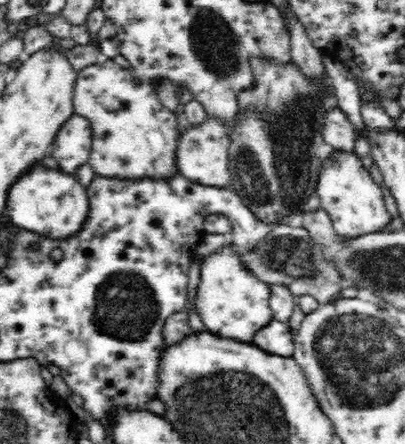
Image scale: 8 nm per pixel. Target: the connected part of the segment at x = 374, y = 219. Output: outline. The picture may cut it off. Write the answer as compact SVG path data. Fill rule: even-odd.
M333 148L319 161L318 181L316 181L315 191L316 195L320 197L320 207L330 214L335 233L338 235L354 238L363 236L370 232L379 231L379 227L387 220L382 187L373 179L370 171L364 168L362 159L353 150Z

